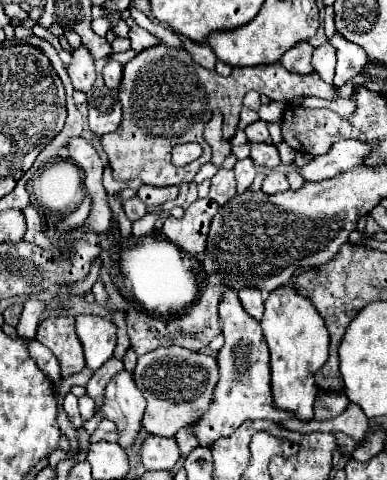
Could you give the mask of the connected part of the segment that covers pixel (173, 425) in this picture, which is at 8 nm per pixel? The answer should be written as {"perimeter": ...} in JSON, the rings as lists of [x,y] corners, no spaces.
{"perimeter":[[[181,346],[157,348],[139,356],[133,370],[133,380],[147,400],[147,408],[141,420],[143,430],[155,436],[175,436],[179,428],[195,422],[195,418],[207,410],[217,378],[219,370],[213,356],[185,350]]]}

